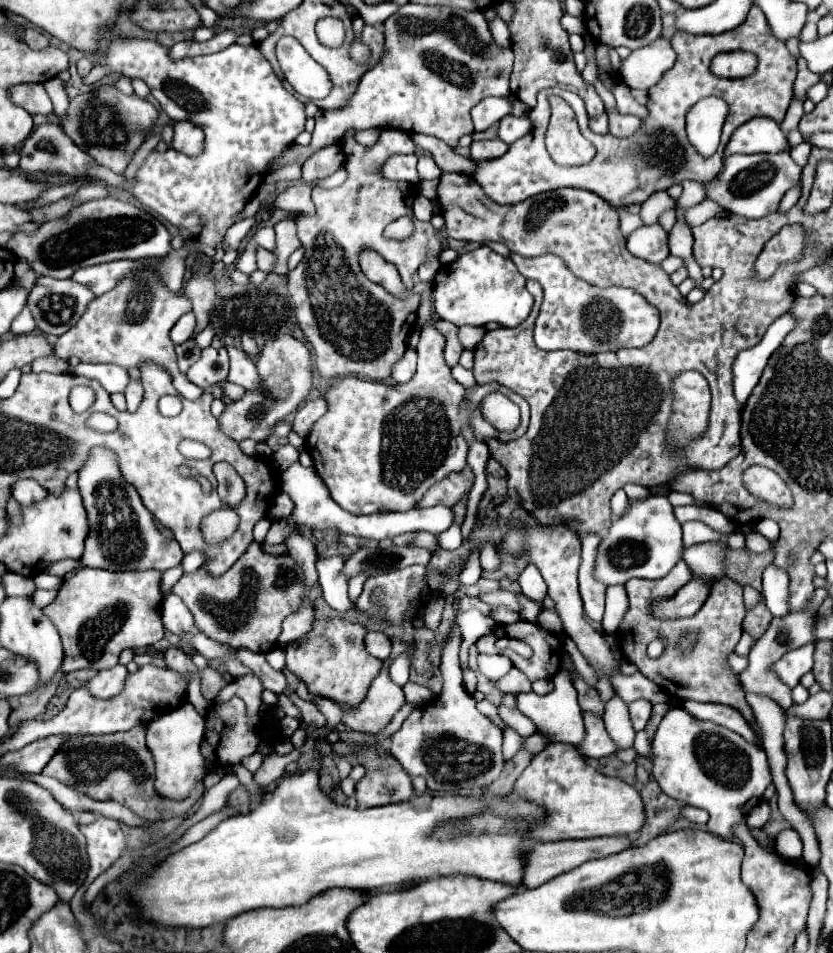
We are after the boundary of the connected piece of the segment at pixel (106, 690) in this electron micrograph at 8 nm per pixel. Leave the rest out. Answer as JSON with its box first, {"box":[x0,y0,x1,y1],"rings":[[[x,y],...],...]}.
{"box":[84,666,126,698],"rings":[[[116,666],[110,670],[98,672],[92,680],[84,684],[84,688],[94,696],[94,698],[110,698],[118,696],[124,688],[124,678],[126,678],[126,666]]]}

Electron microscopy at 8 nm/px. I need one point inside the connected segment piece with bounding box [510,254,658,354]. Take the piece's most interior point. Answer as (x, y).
(575, 316)

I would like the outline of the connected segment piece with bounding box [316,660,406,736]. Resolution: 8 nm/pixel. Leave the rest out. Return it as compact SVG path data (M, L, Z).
M384 660L384 666L380 670L380 676L372 682L370 686L370 692L368 696L364 698L362 704L350 708L350 706L344 706L344 704L338 704L334 700L328 700L328 698L318 698L316 700L316 706L322 714L326 714L326 726L328 730L336 728L338 724L350 724L352 730L358 730L358 732L366 732L366 734L372 734L372 736L378 736L388 724L390 720L394 718L394 714L406 704L406 698L404 698L404 692L400 686L396 686L394 682L390 682L388 678L388 666L390 666L392 660Z

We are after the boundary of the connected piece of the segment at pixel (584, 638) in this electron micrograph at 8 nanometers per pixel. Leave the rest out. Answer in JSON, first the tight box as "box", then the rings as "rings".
{"box":[504,526,620,704],"rings":[[[538,526],[538,528],[530,528],[526,532],[508,530],[506,538],[504,538],[504,552],[510,552],[510,554],[526,554],[528,552],[528,560],[532,564],[536,564],[536,568],[540,570],[544,582],[548,584],[548,596],[554,600],[554,610],[562,618],[564,632],[574,640],[576,648],[582,652],[586,662],[596,672],[596,686],[594,688],[596,688],[600,700],[604,704],[608,700],[612,700],[616,696],[616,690],[610,684],[610,676],[620,670],[620,660],[604,644],[602,634],[598,634],[586,622],[584,612],[582,612],[582,600],[580,600],[580,594],[578,594],[578,582],[576,582],[578,566],[580,566],[580,538],[570,528],[566,528],[566,526],[564,528],[562,526],[554,526],[554,528]]]}

